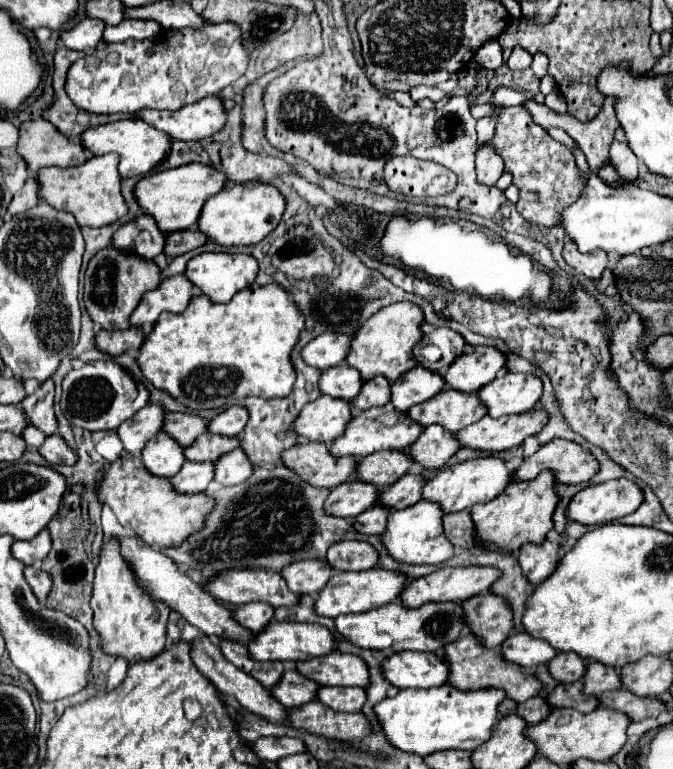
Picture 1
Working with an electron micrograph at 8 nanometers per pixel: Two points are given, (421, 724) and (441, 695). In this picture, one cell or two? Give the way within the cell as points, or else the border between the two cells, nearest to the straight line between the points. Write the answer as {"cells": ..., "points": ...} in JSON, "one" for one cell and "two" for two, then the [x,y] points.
{"cells":"one","points":[[421,723]]}

